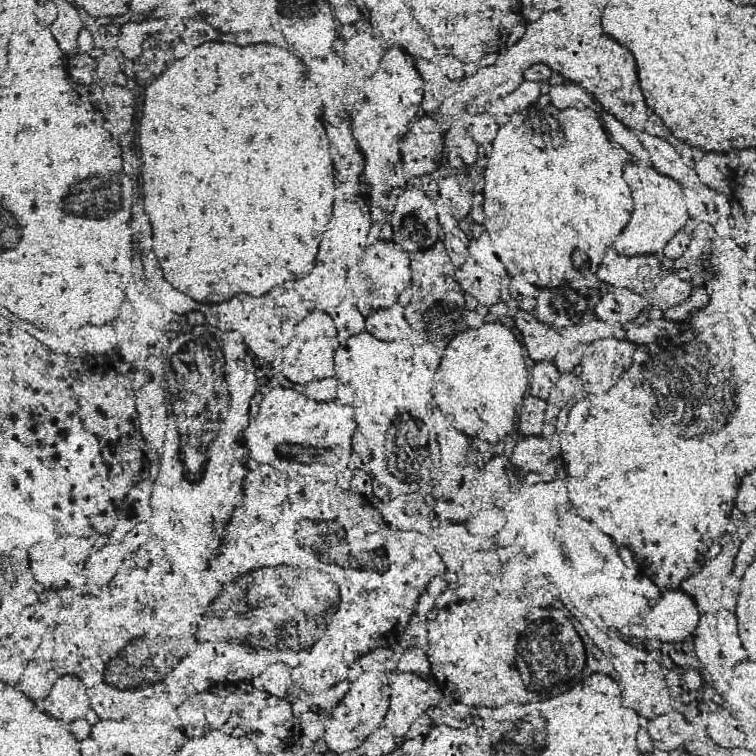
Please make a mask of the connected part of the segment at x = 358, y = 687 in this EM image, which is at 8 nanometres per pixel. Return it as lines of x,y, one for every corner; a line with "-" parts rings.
366,669
352,685
346,697
332,709
330,721
324,727
324,745
330,753
348,753
360,749
364,739
382,725
388,707
388,683
386,673
376,669

